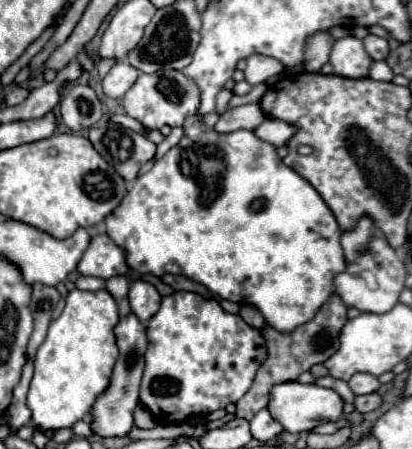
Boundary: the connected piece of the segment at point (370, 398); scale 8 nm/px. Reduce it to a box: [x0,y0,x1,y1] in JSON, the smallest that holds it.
[354,393,382,413]

